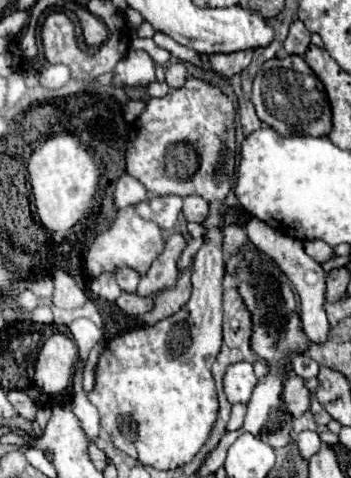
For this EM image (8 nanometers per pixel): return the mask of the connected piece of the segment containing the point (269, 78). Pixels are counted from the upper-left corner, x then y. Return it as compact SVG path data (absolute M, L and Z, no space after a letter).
M303 57L267 61L253 81L251 101L257 109L257 117L283 137L325 137L331 133L331 105L325 87Z

